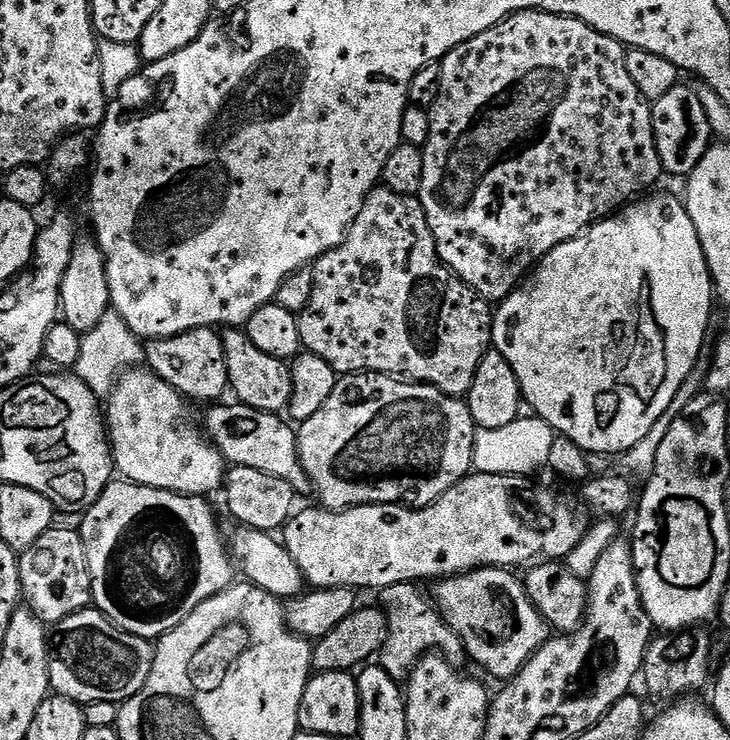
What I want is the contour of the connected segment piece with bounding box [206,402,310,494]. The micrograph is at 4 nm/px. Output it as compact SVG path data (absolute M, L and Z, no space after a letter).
M220 402L209 407L212 409L208 412L206 435L216 451L229 465L262 470L274 478L282 478L282 482L292 487L293 493L309 491L308 476L300 465L298 440L294 428L291 428L293 425L287 419L279 420L281 417L275 412L263 412L239 402L231 403L224 405Z

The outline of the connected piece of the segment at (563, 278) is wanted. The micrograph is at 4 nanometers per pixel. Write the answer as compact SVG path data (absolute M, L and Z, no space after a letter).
M648 196L629 202L619 210L595 221L582 235L575 236L570 242L562 242L550 250L539 264L528 273L526 279L505 300L499 301L492 317L491 347L510 362L520 383L520 395L533 408L537 417L545 420L556 434L574 442L585 454L621 454L637 446L645 438L658 418L668 411L688 375L697 369L696 358L704 344L704 334L708 330L708 318L714 305L712 275L698 238L694 222L690 218L684 201L676 196Z

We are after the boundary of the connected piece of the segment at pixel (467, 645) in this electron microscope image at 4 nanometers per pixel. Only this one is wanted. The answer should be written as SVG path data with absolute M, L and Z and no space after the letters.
M475 568L473 572L464 572L461 576L445 576L443 580L435 585L436 596L434 595L434 603L436 611L439 612L440 617L444 619L446 626L450 628L458 636L462 643L464 643L464 652L466 656L474 660L482 669L489 672L492 676L497 676L500 682L507 681L509 678L514 677L520 672L526 661L532 657L541 646L550 638L550 626L545 622L543 616L536 607L528 599L528 593L519 579L516 580L512 577L513 573L507 568Z

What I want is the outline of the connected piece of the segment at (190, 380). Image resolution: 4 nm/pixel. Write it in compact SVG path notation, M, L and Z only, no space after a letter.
M199 328L170 338L149 340L146 344L147 367L189 401L219 401L223 397L220 395L229 391L228 371L224 357L225 341L220 340L219 336L221 335L217 329Z

